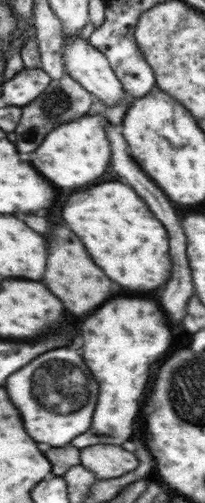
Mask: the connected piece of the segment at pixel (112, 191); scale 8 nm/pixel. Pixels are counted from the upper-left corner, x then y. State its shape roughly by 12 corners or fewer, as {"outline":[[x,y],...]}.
{"outline":[[129,186],[77,192],[61,218],[123,288],[169,280],[167,234]]}

